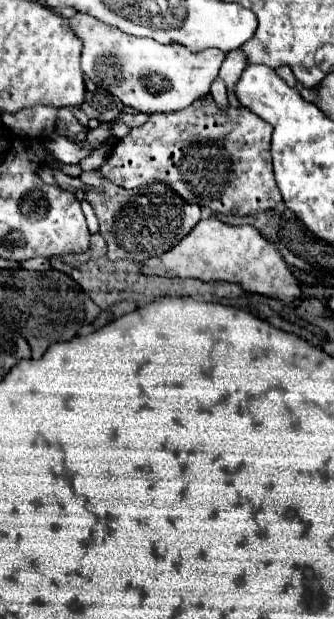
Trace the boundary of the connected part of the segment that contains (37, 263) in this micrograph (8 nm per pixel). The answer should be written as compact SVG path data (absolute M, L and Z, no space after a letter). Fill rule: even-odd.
M33 258L27 260L27 262L21 262L20 264L22 268L37 270L37 272L45 272L45 270L51 270L51 264L49 264L49 260L45 258Z

